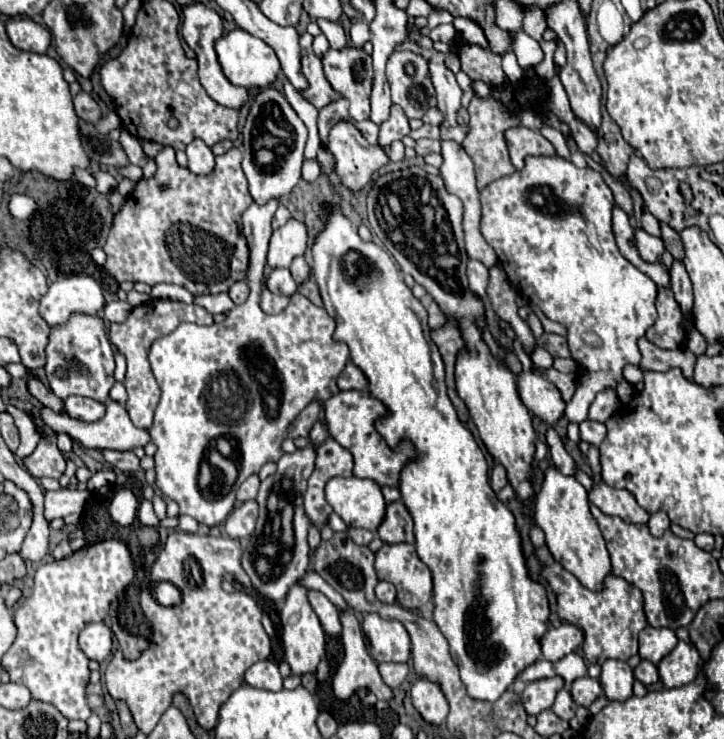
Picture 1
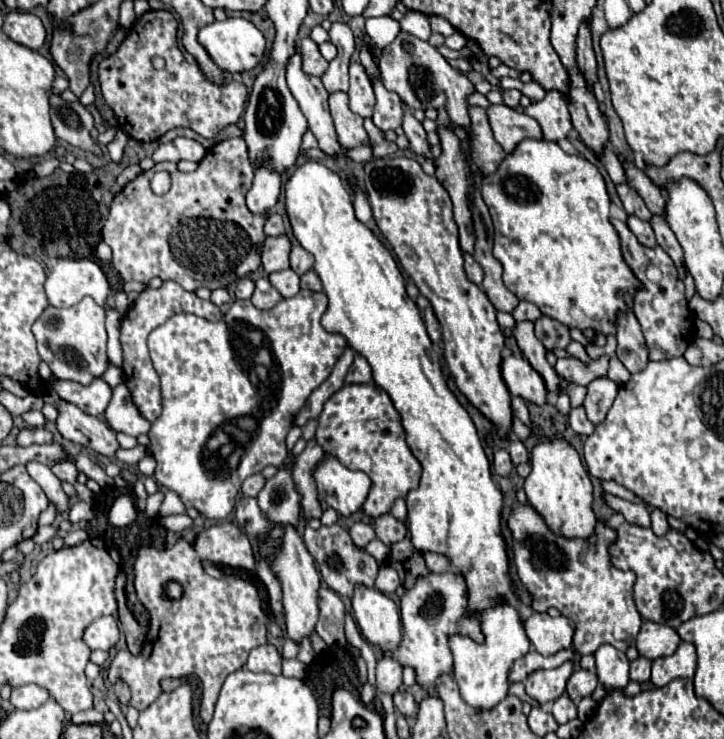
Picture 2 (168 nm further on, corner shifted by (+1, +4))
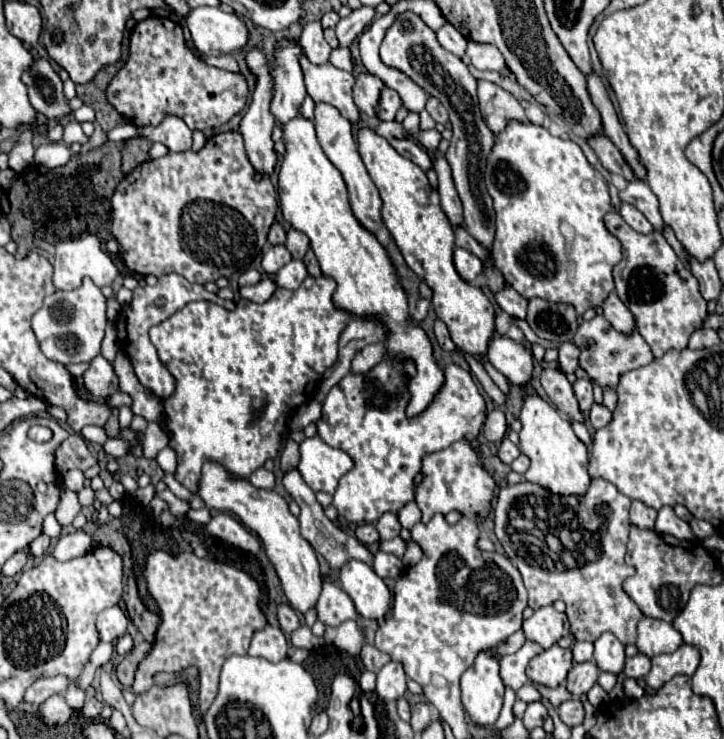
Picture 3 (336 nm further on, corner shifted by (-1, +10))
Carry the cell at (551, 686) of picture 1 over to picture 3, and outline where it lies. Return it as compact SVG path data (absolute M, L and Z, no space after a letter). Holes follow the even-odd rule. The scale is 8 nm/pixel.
M555 644L549 650L543 650L541 654L537 654L529 662L527 676L535 684L543 684L543 686L555 688L555 686L559 686L559 682L565 680L565 676L571 670L571 666L573 666L571 650L565 650L559 644Z

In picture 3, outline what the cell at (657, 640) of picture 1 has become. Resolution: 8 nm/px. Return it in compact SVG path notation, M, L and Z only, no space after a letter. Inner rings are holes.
M645 616L639 620L637 632L639 632L639 636L637 636L635 646L639 648L641 654L645 654L649 658L653 658L657 654L675 652L683 644L679 632L665 620Z

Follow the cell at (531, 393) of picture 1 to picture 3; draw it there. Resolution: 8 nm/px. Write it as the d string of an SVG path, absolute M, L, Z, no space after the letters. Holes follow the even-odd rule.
M495 334L487 346L487 358L511 384L525 384L531 378L533 354L509 336Z

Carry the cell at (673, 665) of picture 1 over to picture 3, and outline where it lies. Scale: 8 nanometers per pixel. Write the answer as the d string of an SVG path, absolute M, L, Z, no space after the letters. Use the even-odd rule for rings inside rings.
M683 644L671 654L653 656L651 662L653 662L653 668L645 676L645 684L651 690L659 690L663 684L667 684L667 680L671 680L677 674L693 676L693 672L699 666L699 650L695 646Z

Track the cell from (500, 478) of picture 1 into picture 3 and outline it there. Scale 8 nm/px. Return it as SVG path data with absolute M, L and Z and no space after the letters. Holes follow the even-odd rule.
M505 436L503 442L501 442L501 446L499 446L499 458L501 458L501 462L511 464L519 454L521 454L519 448L517 448L517 446L515 446L515 444Z

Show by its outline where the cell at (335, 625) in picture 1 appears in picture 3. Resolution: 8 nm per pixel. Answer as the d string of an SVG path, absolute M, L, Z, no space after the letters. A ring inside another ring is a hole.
M323 584L323 592L317 602L317 614L327 626L339 626L345 620L357 620L353 600L337 584Z

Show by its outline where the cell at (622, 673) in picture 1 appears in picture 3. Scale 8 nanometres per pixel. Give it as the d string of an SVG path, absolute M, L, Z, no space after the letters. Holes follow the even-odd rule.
M605 632L595 640L593 658L603 672L619 674L625 664L625 646L615 638L615 634Z

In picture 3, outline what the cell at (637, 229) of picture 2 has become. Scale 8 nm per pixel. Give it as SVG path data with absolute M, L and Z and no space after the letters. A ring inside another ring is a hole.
M621 204L619 214L623 216L623 220L625 220L633 230L637 230L637 232L641 232L641 234L649 234L649 232L653 232L651 222L649 222L649 220L635 208L635 206L631 206L631 204Z

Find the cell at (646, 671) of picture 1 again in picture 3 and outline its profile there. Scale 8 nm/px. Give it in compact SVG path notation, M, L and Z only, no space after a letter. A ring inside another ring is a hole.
M637 654L625 660L625 674L627 678L643 678L651 670L651 660L645 654Z

